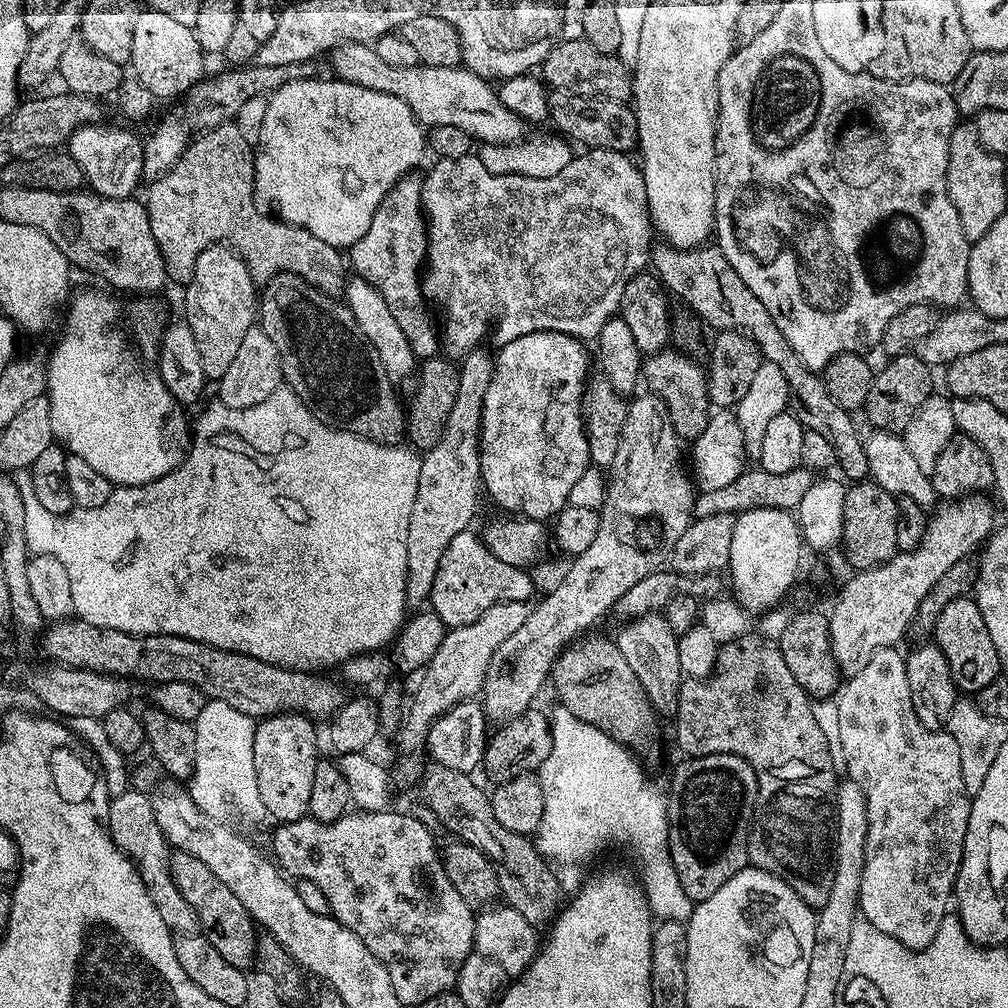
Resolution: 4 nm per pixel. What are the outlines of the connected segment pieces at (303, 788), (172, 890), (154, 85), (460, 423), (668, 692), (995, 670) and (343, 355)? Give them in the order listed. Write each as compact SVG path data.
M283 712L277 716L265 716L256 725L254 734L254 774L258 778L258 794L269 817L273 816L280 824L289 824L308 816L310 790L314 786L314 770L318 753L316 753L317 725L299 712Z
M130 790L126 794L112 797L108 815L108 833L114 846L122 850L122 854L126 854L138 870L150 894L150 902L154 902L154 906L158 906L158 914L162 914L162 922L166 922L166 926L174 934L189 936L200 932L198 914L194 914L194 906L190 906L190 902L186 902L186 898L178 894L178 886L174 884L174 878L168 869L170 845L158 826L158 818L154 818L151 795L147 791L144 792Z
M142 10L138 14L138 23L134 25L134 42L130 46L130 68L133 68L135 79L150 90L150 94L156 96L157 101L172 100L175 96L191 93L197 84L201 83L204 72L204 60L206 54L200 48L200 43L195 31L189 25L178 22L175 18L170 18L170 14L162 14L151 10Z
M484 350L467 353L459 365L458 394L444 423L438 442L423 453L418 474L418 494L414 494L414 510L410 510L410 530L406 530L407 607L419 609L429 603L438 562L446 554L446 546L456 535L469 531L476 516L476 499L482 496L480 483L480 423L486 386L490 386L496 361Z
M653 610L645 616L629 619L625 624L628 625L614 636L618 650L622 650L622 658L630 662L630 670L634 670L653 707L658 710L665 708L668 714L675 713L682 673L678 662L678 637L667 615Z
M965 594L954 598L954 602L948 603L946 610L938 614L934 642L942 650L942 654L946 654L946 662L950 662L950 674L961 693L978 693L982 690L982 686L994 682L994 678L1001 675L998 650L994 650L990 630L986 630L986 621L971 595Z
M280 272L269 284L263 285L258 296L258 327L274 342L284 375L283 383L322 422L364 436L380 444L400 444L406 436L406 408L396 401L397 385L382 370L382 362L370 346L362 330L354 322L354 314L347 303L337 297L327 296L301 276L292 272Z

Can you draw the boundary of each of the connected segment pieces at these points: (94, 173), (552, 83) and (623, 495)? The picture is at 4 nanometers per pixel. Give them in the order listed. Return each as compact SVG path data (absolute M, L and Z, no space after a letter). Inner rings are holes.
M83 125L68 139L66 151L78 162L91 191L106 198L129 199L144 176L144 140L124 128L104 129L102 125Z
M586 39L562 42L546 54L542 78L549 89L569 96L601 96L604 100L627 101L632 95L632 73L619 55L599 53Z
M654 394L647 395L648 396L637 395L635 397L637 400L635 401L633 399L631 403L629 403L626 422L622 426L622 434L620 435L620 441L618 442L618 454L614 454L614 462L610 465L610 472L612 472L610 494L605 495L604 507L599 509L600 525L596 531L594 542L590 542L588 549L583 552L581 556L575 557L575 559L569 563L572 565L565 570L564 577L553 586L552 593L550 593L540 605L535 605L535 607L532 608L530 618L526 618L526 622L522 622L522 627L518 630L514 630L514 634L510 634L510 638L506 638L506 642L502 642L502 646L498 646L498 650L494 650L494 658L490 658L490 666L486 670L486 678L484 679L484 687L482 689L484 715L489 721L496 720L495 722L503 722L505 720L513 720L514 718L518 718L518 714L522 714L533 707L535 700L532 699L539 694L540 687L542 687L543 684L546 684L552 670L552 663L556 660L556 657L560 655L562 649L573 643L573 641L575 641L581 634L595 629L592 627L594 627L608 611L611 613L613 609L615 609L616 603L622 598L622 594L626 594L626 590L630 590L630 586L634 586L634 582L642 582L642 578L646 578L651 572L657 571L657 569L663 565L660 563L662 563L663 560L665 563L665 561L671 557L673 546L678 542L678 538L682 538L682 534L688 529L688 525L691 524L694 519L694 491L692 492L692 486L694 487L694 484L690 479L690 476L690 481L688 481L688 476L684 473L684 462L686 466L686 460L685 457L684 460L680 457L680 447L682 447L680 435L674 430L674 426L670 422L670 414L662 401Z

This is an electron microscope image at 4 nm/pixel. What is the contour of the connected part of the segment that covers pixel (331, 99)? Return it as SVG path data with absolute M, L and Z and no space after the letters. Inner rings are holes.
M317 78L314 80L292 80L289 84L284 84L277 90L277 92L272 93L268 97L268 105L266 106L266 119L262 122L262 138L258 147L255 149L254 155L256 158L256 190L261 197L264 196L269 200L272 205L270 205L271 211L275 215L279 216L281 220L286 224L293 224L299 228L305 228L310 230L310 234L314 234L314 238L322 238L322 242L330 242L330 246L341 250L351 249L354 242L358 242L358 238L362 238L362 234L366 234L366 230L370 230L370 222L374 218L374 214L378 210L378 206L386 198L388 191L398 183L398 181L403 180L405 176L409 175L416 167L420 164L420 159L426 155L426 128L425 125L421 124L417 120L416 115L410 110L410 106L406 106L406 102L402 102L402 98L394 98L394 94L382 94L378 90L366 90L366 86L358 86L357 84L346 84L343 80L339 78L331 78L332 80L324 80L325 78Z

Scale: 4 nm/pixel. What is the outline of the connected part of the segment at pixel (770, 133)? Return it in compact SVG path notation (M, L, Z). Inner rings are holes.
M779 56L777 60L768 60L766 67L756 85L756 95L752 102L751 115L754 117L754 135L763 144L770 149L789 148L814 122L818 114L820 105L820 83L818 74L810 62L806 62L797 56Z

